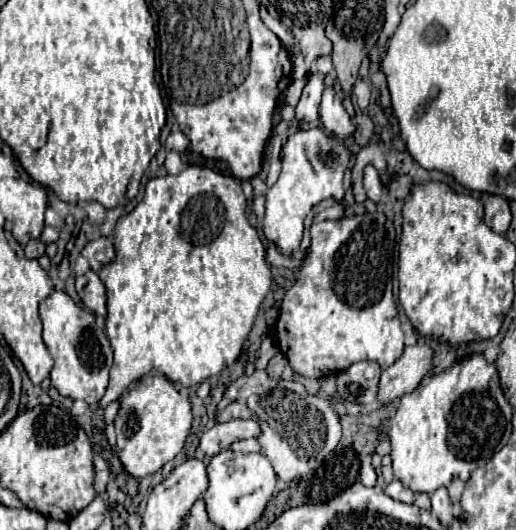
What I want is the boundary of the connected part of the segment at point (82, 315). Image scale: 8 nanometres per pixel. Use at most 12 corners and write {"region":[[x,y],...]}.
{"region":[[55,290],[39,304],[61,396],[97,404],[113,350],[93,312]]}

